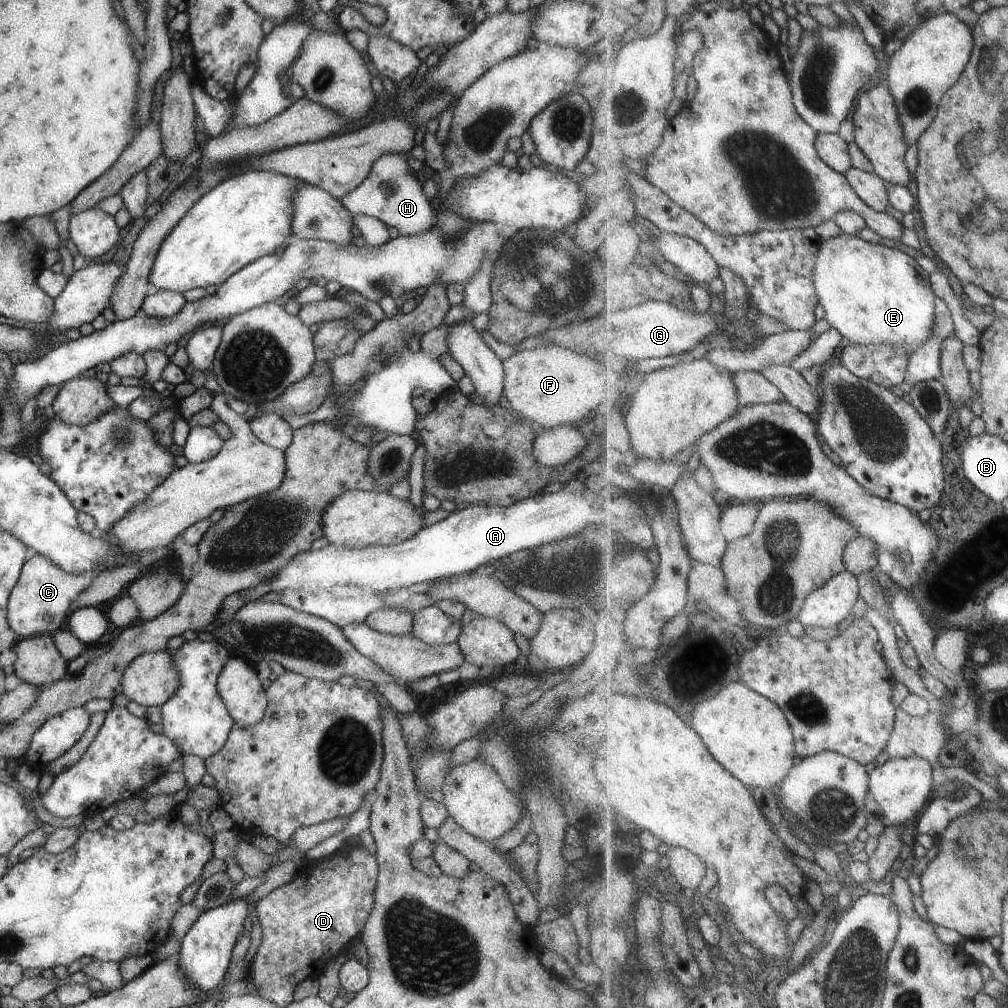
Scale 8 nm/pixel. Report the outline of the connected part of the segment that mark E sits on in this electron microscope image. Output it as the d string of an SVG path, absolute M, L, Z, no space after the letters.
M841 232L839 236L828 241L822 242L817 258L816 269L814 270L814 285L820 296L820 303L824 306L825 319L830 326L836 328L851 343L860 345L895 345L896 347L904 347L907 353L913 354L917 352L926 342L933 340L935 336L935 317L936 317L936 294L932 287L930 273L925 270L923 263L920 263L915 257L911 257L901 249L893 249L883 245L871 244L866 240L847 233Z

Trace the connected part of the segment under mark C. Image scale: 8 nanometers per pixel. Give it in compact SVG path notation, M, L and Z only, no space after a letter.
M30 553L22 564L15 586L7 599L8 630L13 631L19 640L33 635L51 635L61 628L61 622L68 614L69 603L90 583L90 580L93 580L94 576L97 576L97 573L106 570L97 568L80 575L69 574L55 566L48 558Z

